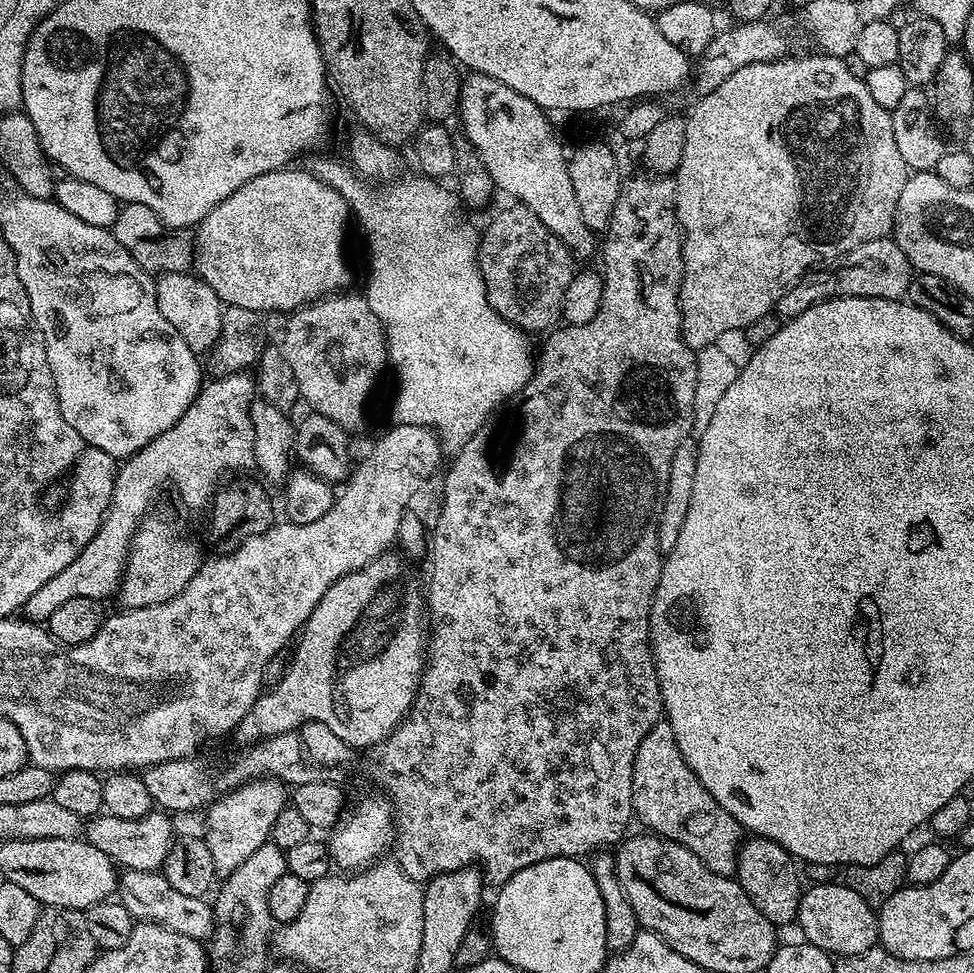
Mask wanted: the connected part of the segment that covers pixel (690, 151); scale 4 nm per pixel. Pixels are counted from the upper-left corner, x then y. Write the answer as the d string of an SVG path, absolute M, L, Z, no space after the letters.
M792 54L785 55L779 60L767 60L766 62L758 62L750 66L742 66L738 70L734 70L734 74L730 74L730 78L726 78L726 82L722 82L714 89L713 92L703 93L699 98L700 101L692 108L692 113L687 113L684 125L686 126L686 146L682 146L682 162L676 167L674 179L676 181L676 216L680 220L680 227L684 238L684 277L682 278L682 286L680 287L680 332L684 336L684 341L692 347L693 350L699 350L715 344L716 340L725 330L746 329L750 326L750 322L755 322L758 318L769 315L775 309L776 304L782 298L782 294L786 294L786 290L792 285L797 284L807 272L819 269L820 252L816 249L816 236L808 228L821 228L824 231L824 256L833 262L839 261L857 248L859 244L865 244L871 240L885 239L893 231L896 223L896 207L898 206L898 194L902 194L902 186L906 186L910 175L909 166L902 160L901 151L894 138L894 122L892 121L892 112L887 108L878 106L878 102L874 102L874 98L870 98L870 90L864 85L863 79L859 75L855 76L850 69L847 68L845 61L839 56L829 56L827 54L815 54L816 56L800 56L795 60Z

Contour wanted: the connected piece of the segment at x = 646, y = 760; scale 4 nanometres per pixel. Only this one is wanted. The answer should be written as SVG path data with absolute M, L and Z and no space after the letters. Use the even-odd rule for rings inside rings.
M666 722L655 724L648 731L648 736L636 751L634 758L634 774L632 775L632 810L637 821L645 824L649 833L663 836L666 840L676 840L686 846L714 874L735 877L737 875L737 860L742 843L740 823L718 806L718 802L708 793L706 786L690 770L686 758L682 758L682 750L678 750L678 742L674 739L674 730Z

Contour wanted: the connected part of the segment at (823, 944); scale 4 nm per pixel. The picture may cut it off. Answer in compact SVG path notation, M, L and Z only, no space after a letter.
M847 883L816 884L800 897L798 925L804 931L803 939L831 953L833 957L863 954L877 947L880 938L880 922L877 909L872 908L849 888Z

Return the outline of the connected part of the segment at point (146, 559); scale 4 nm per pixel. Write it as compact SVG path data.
M150 519L139 525L129 546L118 591L118 599L125 609L158 606L174 598L188 585L190 578L196 576L202 563L200 548L190 537L180 536L179 530L168 520Z

